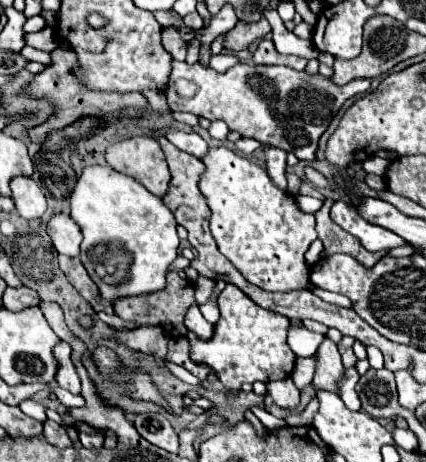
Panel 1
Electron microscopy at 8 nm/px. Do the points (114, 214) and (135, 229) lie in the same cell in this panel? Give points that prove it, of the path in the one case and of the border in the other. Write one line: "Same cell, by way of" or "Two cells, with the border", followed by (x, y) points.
Same cell, by way of (123, 226)

